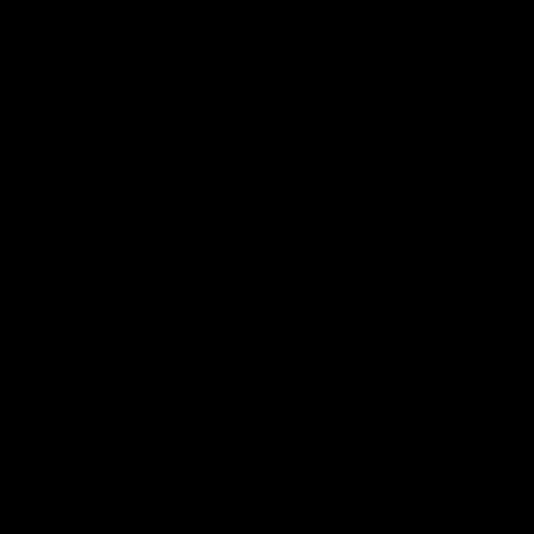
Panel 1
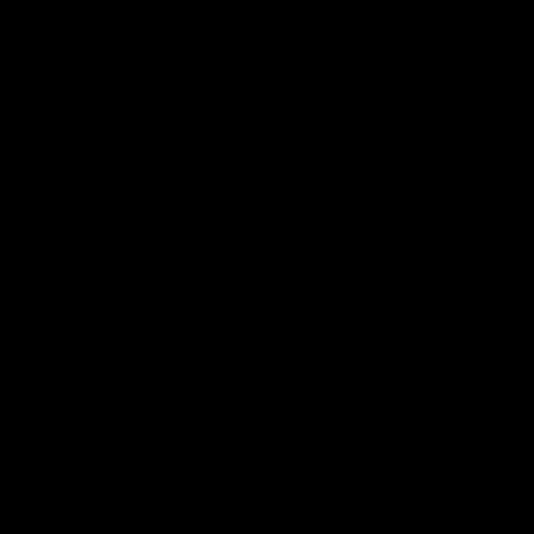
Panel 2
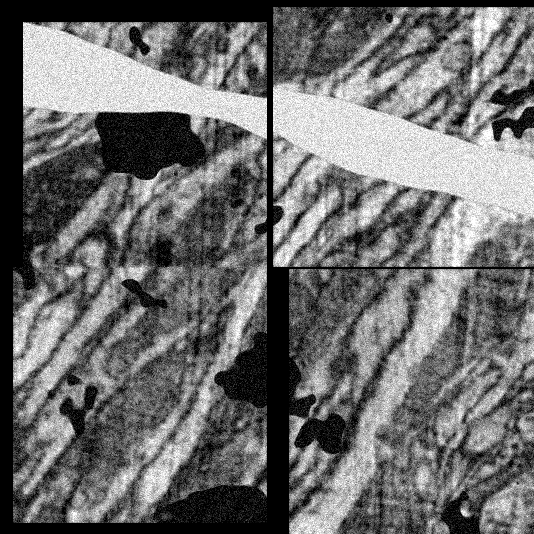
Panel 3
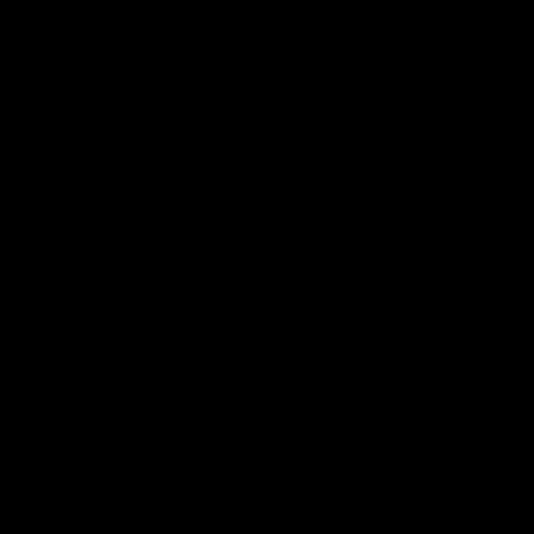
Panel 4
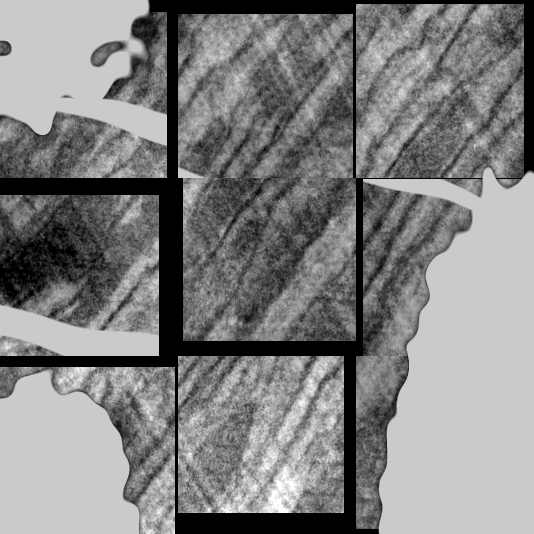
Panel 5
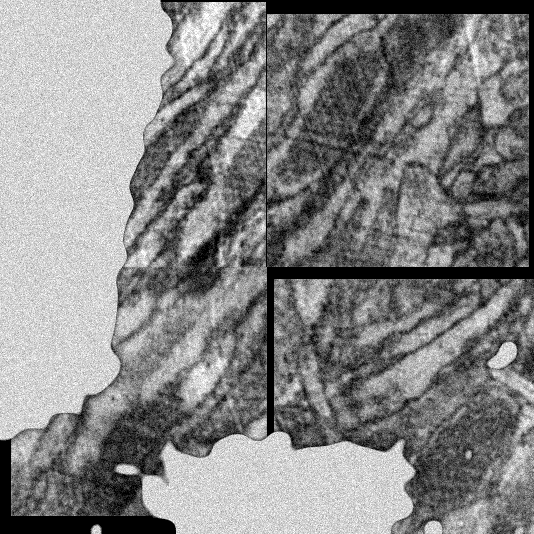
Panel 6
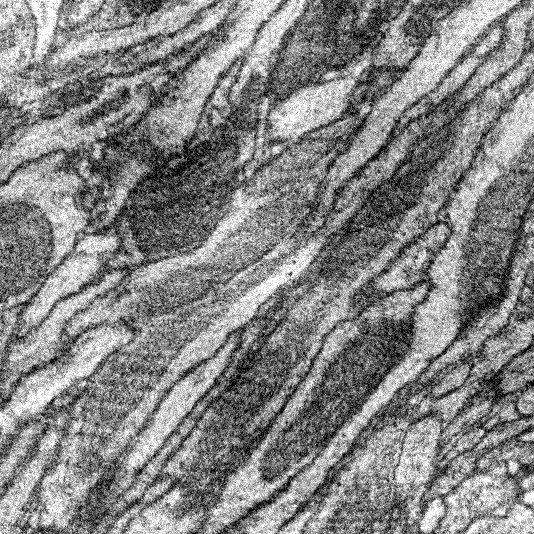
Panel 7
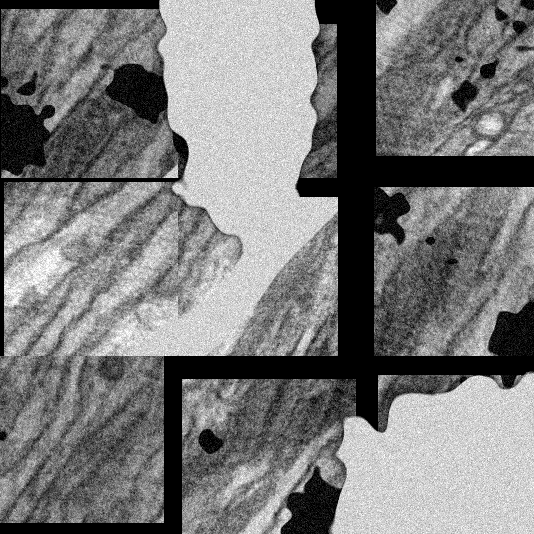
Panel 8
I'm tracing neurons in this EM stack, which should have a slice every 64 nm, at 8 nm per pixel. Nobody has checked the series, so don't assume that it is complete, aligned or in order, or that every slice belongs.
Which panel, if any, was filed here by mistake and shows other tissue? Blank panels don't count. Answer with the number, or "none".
none

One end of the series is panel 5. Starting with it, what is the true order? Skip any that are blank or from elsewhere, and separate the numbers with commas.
5, 8, 3, 7, 6

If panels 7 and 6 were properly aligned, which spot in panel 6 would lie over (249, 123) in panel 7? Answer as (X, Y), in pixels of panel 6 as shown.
(523, 387)

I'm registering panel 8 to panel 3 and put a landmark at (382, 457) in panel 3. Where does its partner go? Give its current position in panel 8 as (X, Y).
(388, 65)

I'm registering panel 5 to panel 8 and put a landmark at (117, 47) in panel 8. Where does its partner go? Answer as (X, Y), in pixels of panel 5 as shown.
(470, 62)

